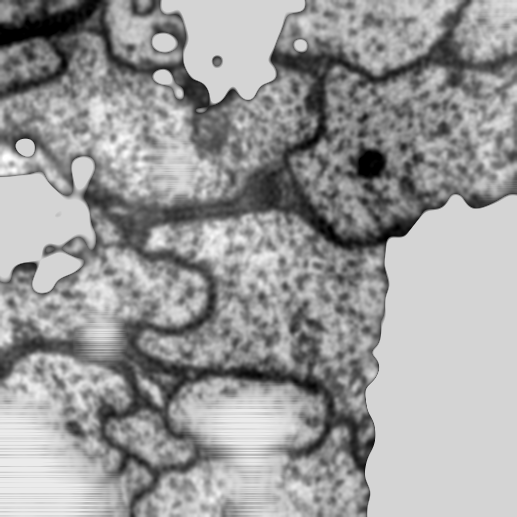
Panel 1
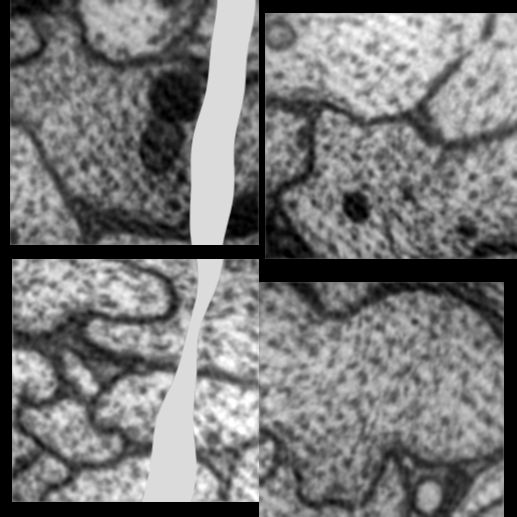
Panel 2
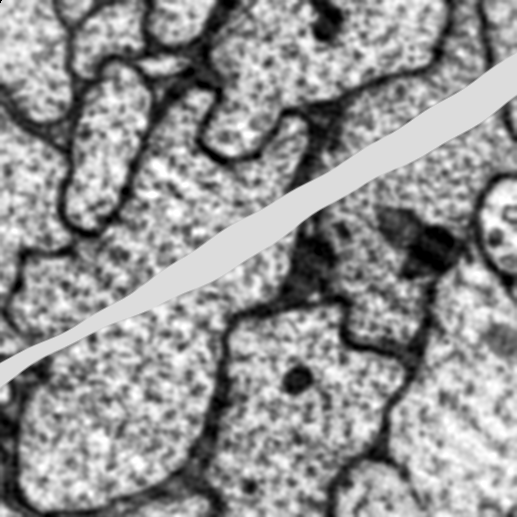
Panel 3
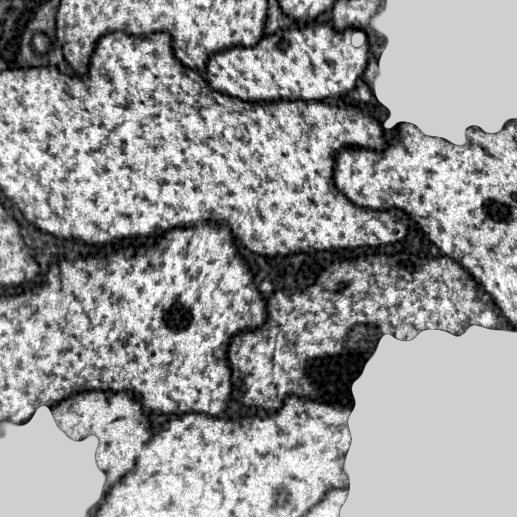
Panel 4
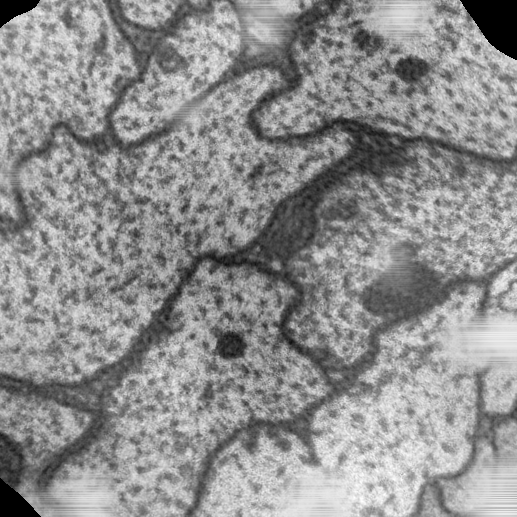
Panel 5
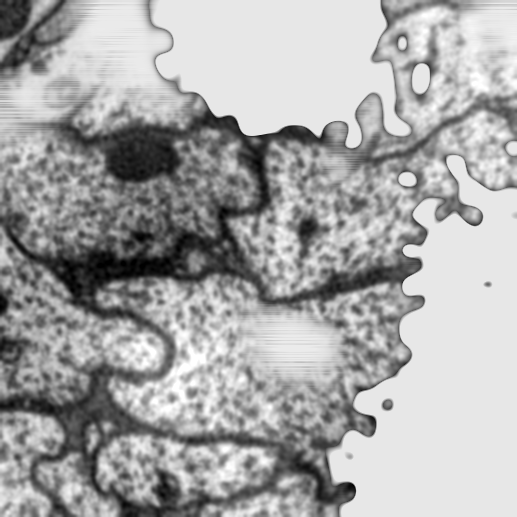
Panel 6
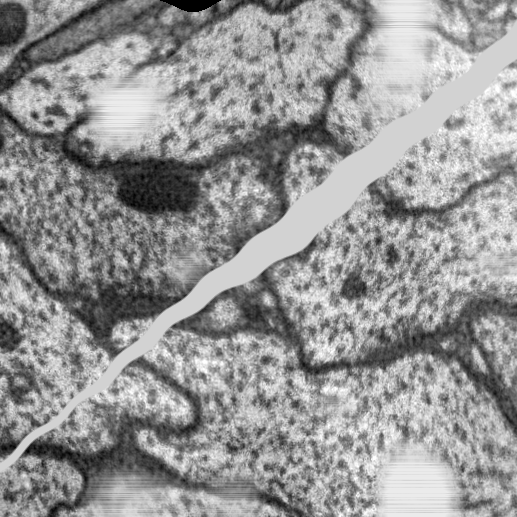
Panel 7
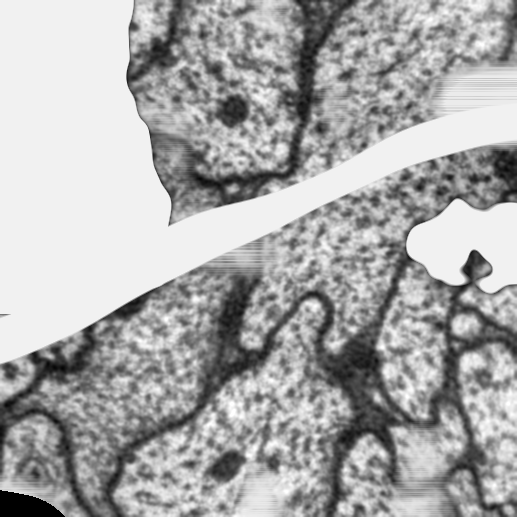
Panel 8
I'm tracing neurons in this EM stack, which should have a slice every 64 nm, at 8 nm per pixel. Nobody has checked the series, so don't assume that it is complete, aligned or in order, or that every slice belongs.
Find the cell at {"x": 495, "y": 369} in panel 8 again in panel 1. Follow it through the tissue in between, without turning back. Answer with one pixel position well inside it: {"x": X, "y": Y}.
{"x": 187, "y": 513}

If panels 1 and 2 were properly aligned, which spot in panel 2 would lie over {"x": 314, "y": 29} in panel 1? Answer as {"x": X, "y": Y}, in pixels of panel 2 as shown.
{"x": 309, "y": 74}

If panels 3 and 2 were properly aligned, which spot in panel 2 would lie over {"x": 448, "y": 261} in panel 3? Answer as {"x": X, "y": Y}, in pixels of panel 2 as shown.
{"x": 185, "y": 73}

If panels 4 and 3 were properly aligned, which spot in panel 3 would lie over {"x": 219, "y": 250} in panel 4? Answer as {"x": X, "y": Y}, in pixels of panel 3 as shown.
{"x": 257, "y": 332}

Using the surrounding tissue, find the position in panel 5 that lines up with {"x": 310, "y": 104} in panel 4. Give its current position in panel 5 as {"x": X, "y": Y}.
{"x": 219, "y": 89}

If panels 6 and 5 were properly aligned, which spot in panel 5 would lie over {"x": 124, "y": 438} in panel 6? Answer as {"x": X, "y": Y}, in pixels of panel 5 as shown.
{"x": 230, "y": 57}

